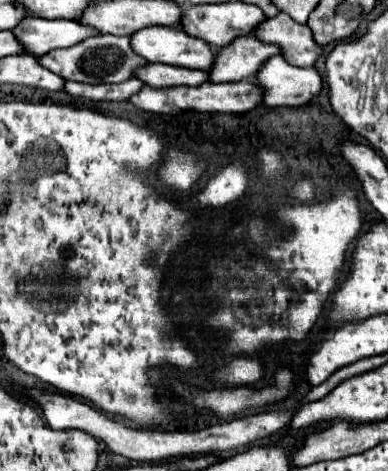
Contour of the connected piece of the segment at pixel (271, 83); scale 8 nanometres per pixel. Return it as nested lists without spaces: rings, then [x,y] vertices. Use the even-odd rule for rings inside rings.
[[[273,56],[255,74],[255,84],[261,86],[263,90],[265,106],[303,106],[321,90],[321,76],[317,74],[315,68],[297,68],[297,66],[285,64],[281,56]]]

